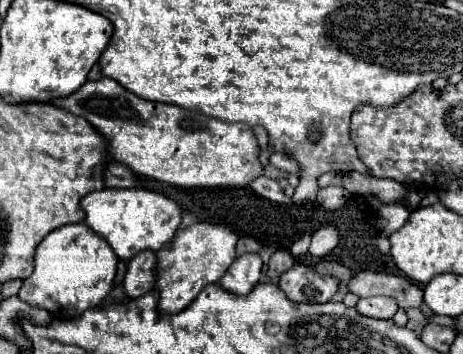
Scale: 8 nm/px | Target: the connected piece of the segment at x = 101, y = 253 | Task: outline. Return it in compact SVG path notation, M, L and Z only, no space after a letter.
M66 224L50 232L36 248L34 272L22 282L20 300L44 308L56 318L76 318L78 312L98 306L112 290L118 258L110 244L86 224Z

